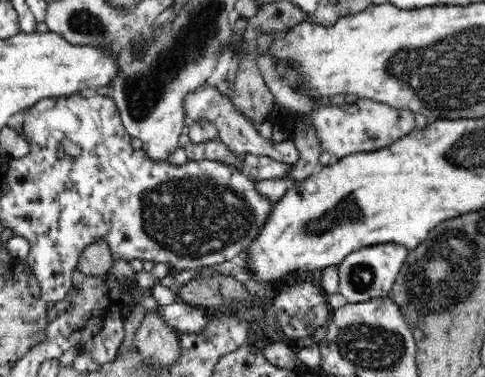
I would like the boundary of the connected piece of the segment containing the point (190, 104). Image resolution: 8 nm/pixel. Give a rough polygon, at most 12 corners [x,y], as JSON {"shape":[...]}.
{"shape":[[204,84],[188,94],[190,121],[211,121],[232,154],[296,165],[292,140],[262,138],[229,96]]}

